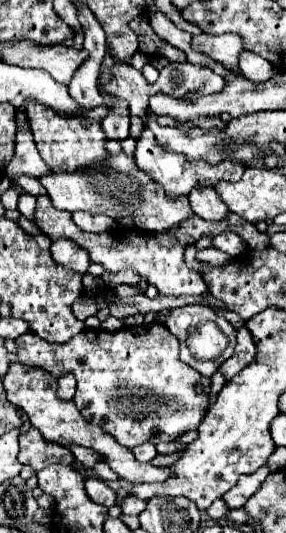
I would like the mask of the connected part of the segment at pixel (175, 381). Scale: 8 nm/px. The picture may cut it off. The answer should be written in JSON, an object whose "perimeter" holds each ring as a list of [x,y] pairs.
{"perimeter":[[[154,321],[138,327],[124,327],[116,333],[108,333],[104,329],[84,329],[80,335],[72,337],[66,343],[50,343],[28,331],[20,339],[16,339],[16,347],[16,355],[22,365],[46,369],[56,377],[68,371],[74,373],[78,381],[74,403],[82,417],[92,425],[102,427],[128,449],[134,449],[144,441],[174,441],[178,435],[196,429],[204,417],[204,407],[210,393],[210,379],[202,377],[196,369],[180,361],[180,343],[162,323]]]}

